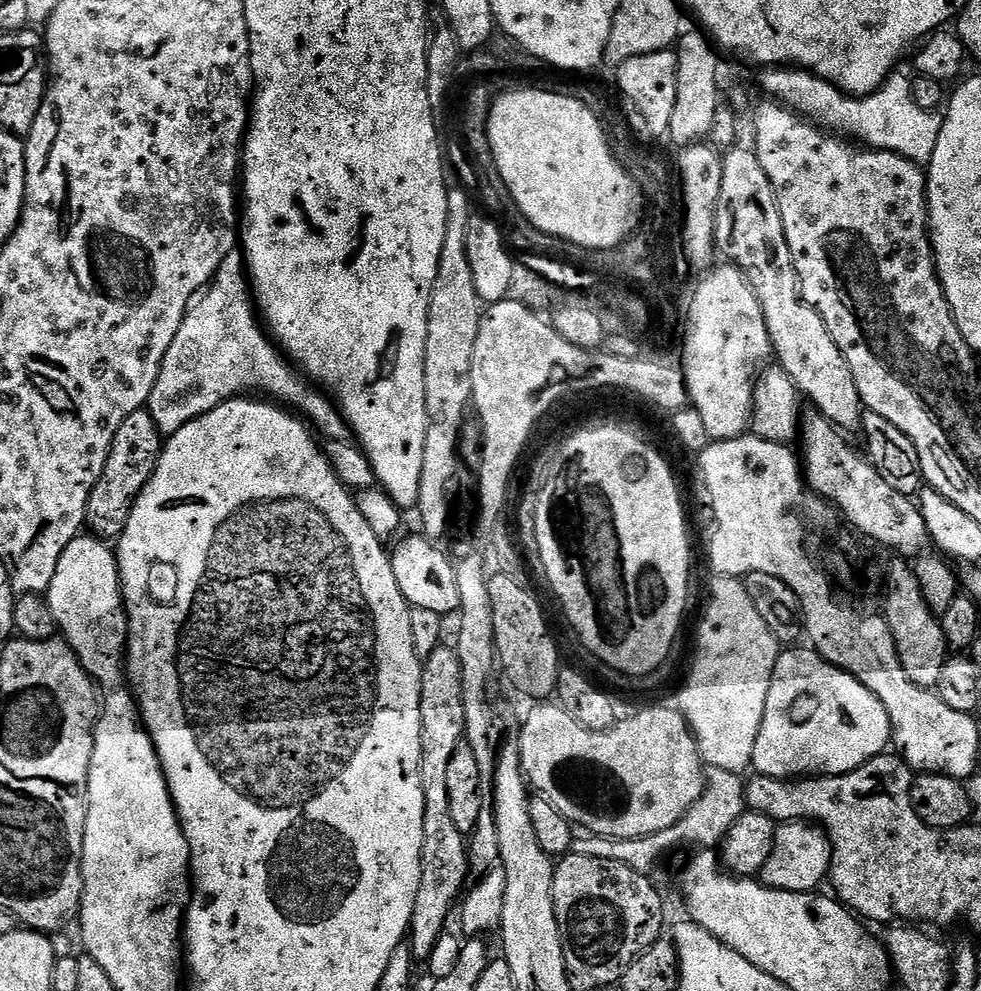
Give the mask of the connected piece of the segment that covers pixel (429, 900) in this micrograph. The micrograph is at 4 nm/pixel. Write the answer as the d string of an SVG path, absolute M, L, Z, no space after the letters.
M441 646L435 648L429 656L423 657L420 677L422 678L420 777L424 795L420 855L422 874L418 882L418 894L414 898L412 926L408 929L406 943L412 948L413 961L427 962L431 958L431 951L438 943L439 936L449 927L448 915L451 912L453 915L454 907L465 889L466 876L470 874L466 836L458 830L458 826L454 826L454 821L450 818L450 790L446 786L446 770L450 766L450 757L465 739L466 726L466 706L462 702L462 670L455 647Z

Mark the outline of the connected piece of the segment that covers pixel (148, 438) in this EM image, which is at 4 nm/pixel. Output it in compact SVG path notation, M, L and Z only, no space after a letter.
M147 407L139 408L137 412L130 414L130 418L126 418L126 422L122 422L122 426L118 426L118 434L114 434L102 478L98 478L86 502L84 523L91 535L105 542L119 540L122 530L126 530L126 522L138 494L154 474L156 463L160 460L161 447L160 431Z

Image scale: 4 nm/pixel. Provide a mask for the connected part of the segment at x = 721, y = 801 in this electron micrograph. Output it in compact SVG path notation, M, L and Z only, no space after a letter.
M718 767L705 769L704 788L695 803L688 808L686 813L673 825L654 835L641 836L638 839L615 840L612 837L593 836L584 834L584 837L573 837L569 851L575 856L606 858L607 860L620 861L637 869L642 873L649 873L650 868L675 847L694 845L704 850L717 847L725 833L745 811L746 801L744 789L746 787L743 777L739 773L721 770Z

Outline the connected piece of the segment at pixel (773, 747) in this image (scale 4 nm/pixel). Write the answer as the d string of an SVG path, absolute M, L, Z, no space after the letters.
M796 648L793 652L781 651L776 659L770 694L766 694L766 710L762 714L762 726L758 730L752 755L752 768L759 775L773 776L779 780L841 776L862 766L870 758L881 755L887 749L884 747L889 747L892 727L883 702L849 672L835 668L815 650L805 648Z

